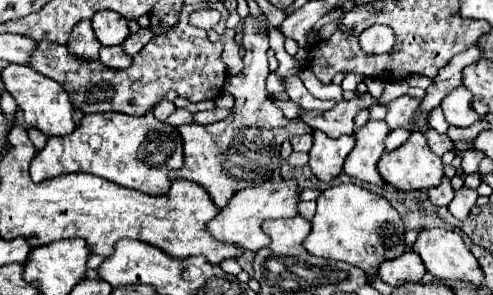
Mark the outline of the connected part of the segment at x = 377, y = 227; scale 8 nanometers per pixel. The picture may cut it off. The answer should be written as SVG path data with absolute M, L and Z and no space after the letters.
M342 183L338 187L328 187L320 193L316 199L316 215L312 219L312 231L304 239L304 249L316 257L328 259L328 261L344 261L354 267L364 269L366 273L376 273L378 265L386 259L394 259L404 253L404 223L398 215L398 211L382 197L372 191L366 191L354 183Z

